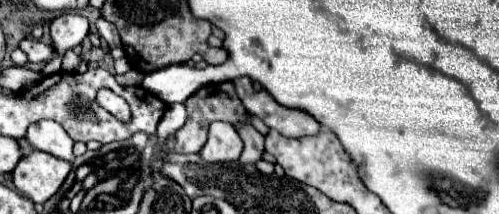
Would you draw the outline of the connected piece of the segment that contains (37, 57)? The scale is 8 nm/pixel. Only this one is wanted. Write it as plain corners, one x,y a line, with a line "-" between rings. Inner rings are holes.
25,38
19,46
29,56
29,62
47,62
55,54
51,44
45,44
45,42
35,40
35,38

